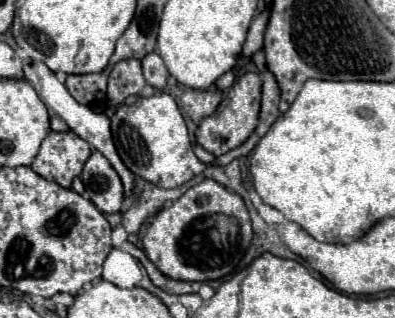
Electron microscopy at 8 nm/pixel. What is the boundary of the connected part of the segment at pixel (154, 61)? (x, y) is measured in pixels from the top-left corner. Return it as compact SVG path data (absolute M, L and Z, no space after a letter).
M152 52L148 56L142 58L142 70L144 70L144 78L152 88L164 88L168 82L168 70L162 62L162 58Z

